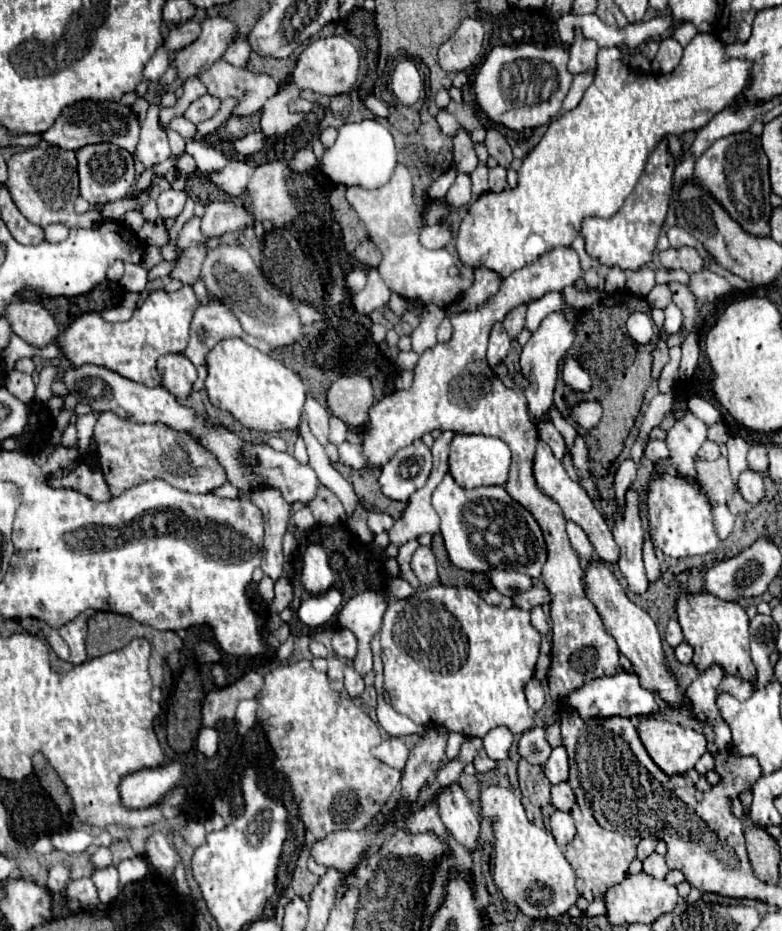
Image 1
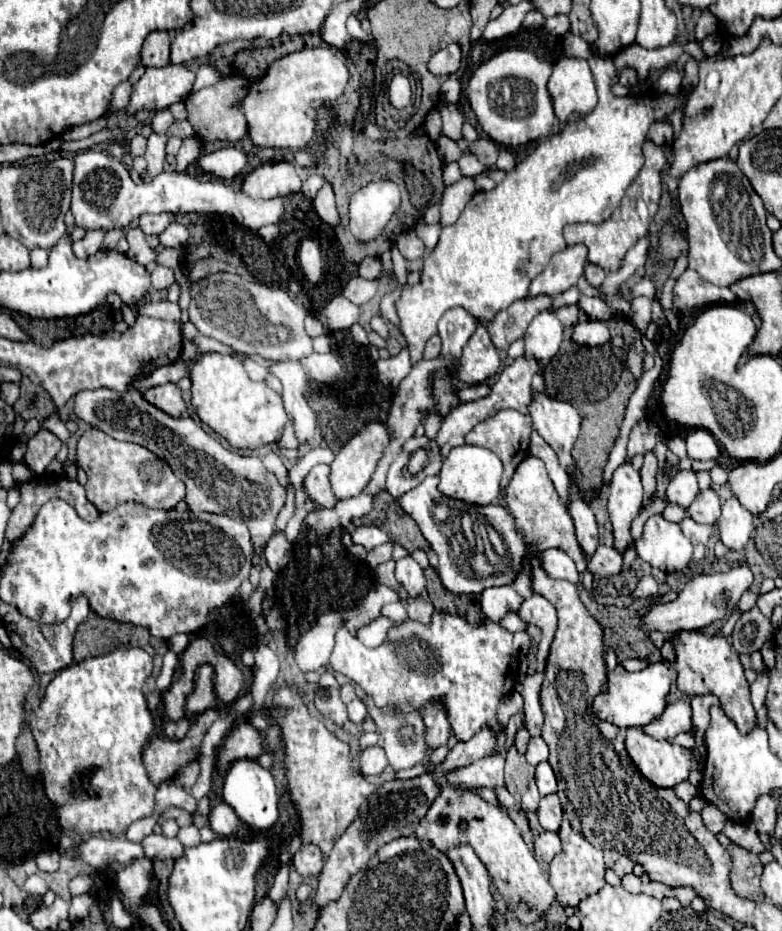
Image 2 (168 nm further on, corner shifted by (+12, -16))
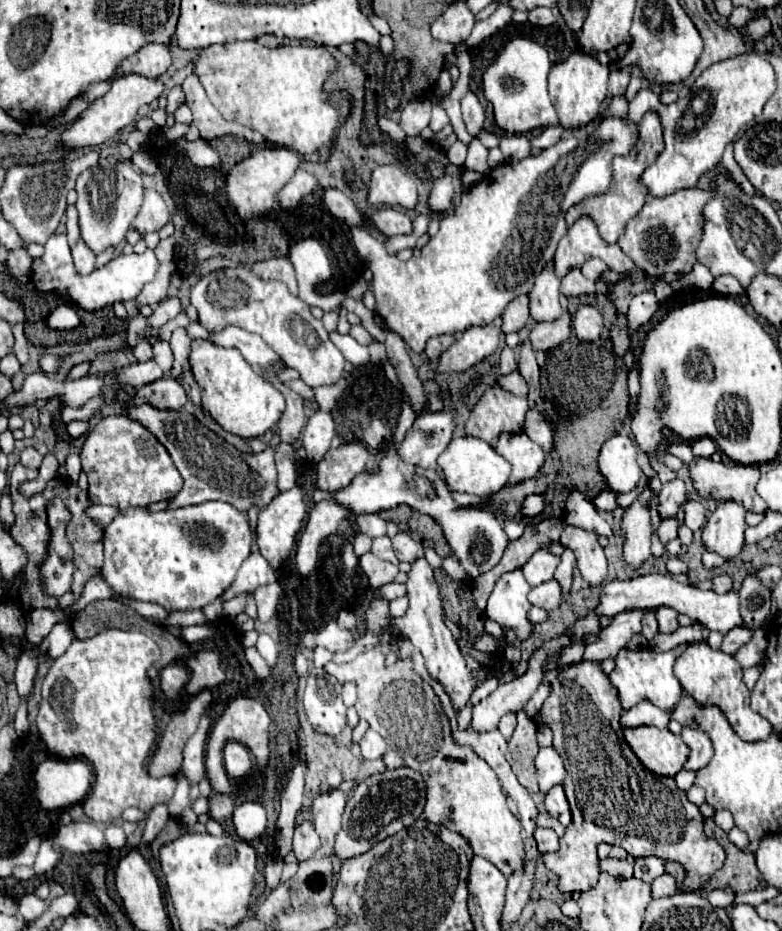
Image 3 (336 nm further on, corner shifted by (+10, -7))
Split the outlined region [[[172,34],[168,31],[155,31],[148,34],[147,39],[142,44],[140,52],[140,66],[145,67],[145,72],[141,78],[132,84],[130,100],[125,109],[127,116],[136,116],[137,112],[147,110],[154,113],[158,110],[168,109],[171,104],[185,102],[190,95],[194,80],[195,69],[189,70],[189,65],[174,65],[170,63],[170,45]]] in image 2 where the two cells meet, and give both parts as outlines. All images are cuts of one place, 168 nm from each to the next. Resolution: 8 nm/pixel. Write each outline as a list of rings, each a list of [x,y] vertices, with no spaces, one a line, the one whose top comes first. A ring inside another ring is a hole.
[[[155,31],[148,34],[140,52],[140,66],[164,68],[170,63],[172,34],[168,31]]]
[[[174,65],[164,68],[146,68],[141,78],[132,84],[130,100],[125,109],[127,116],[136,116],[137,112],[147,110],[154,113],[168,109],[171,104],[185,102],[190,95],[195,69],[189,65]]]

